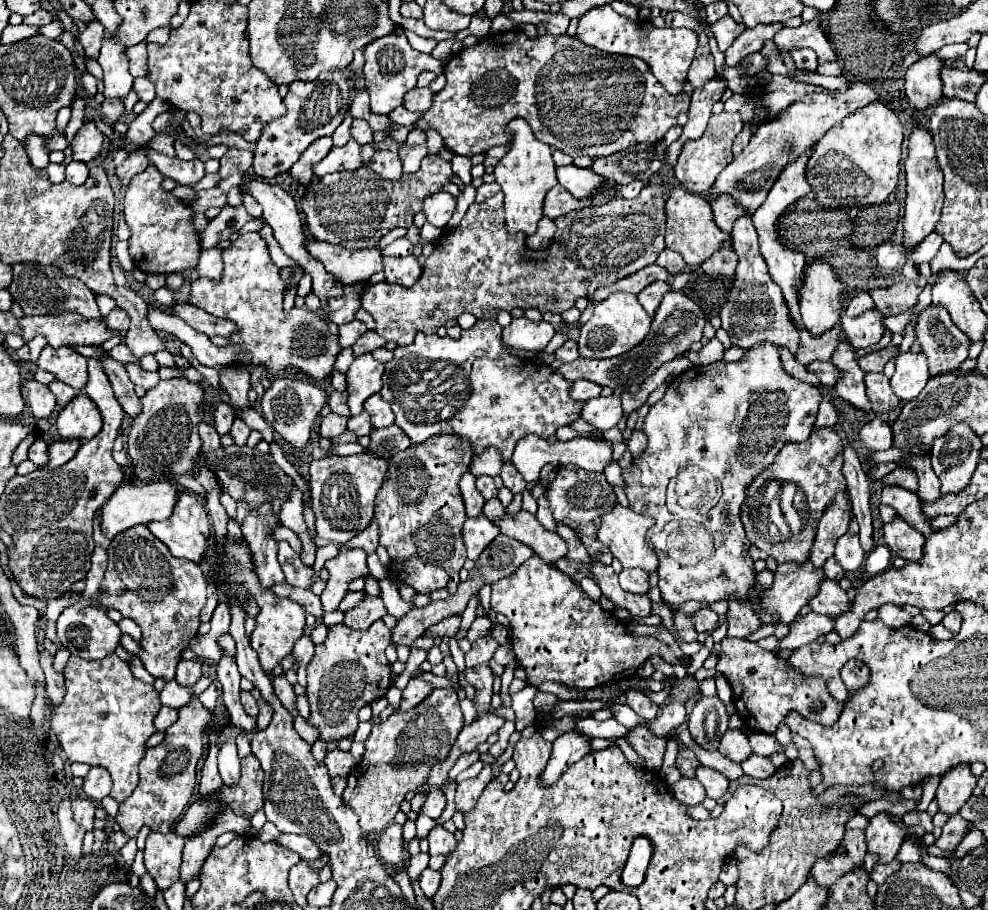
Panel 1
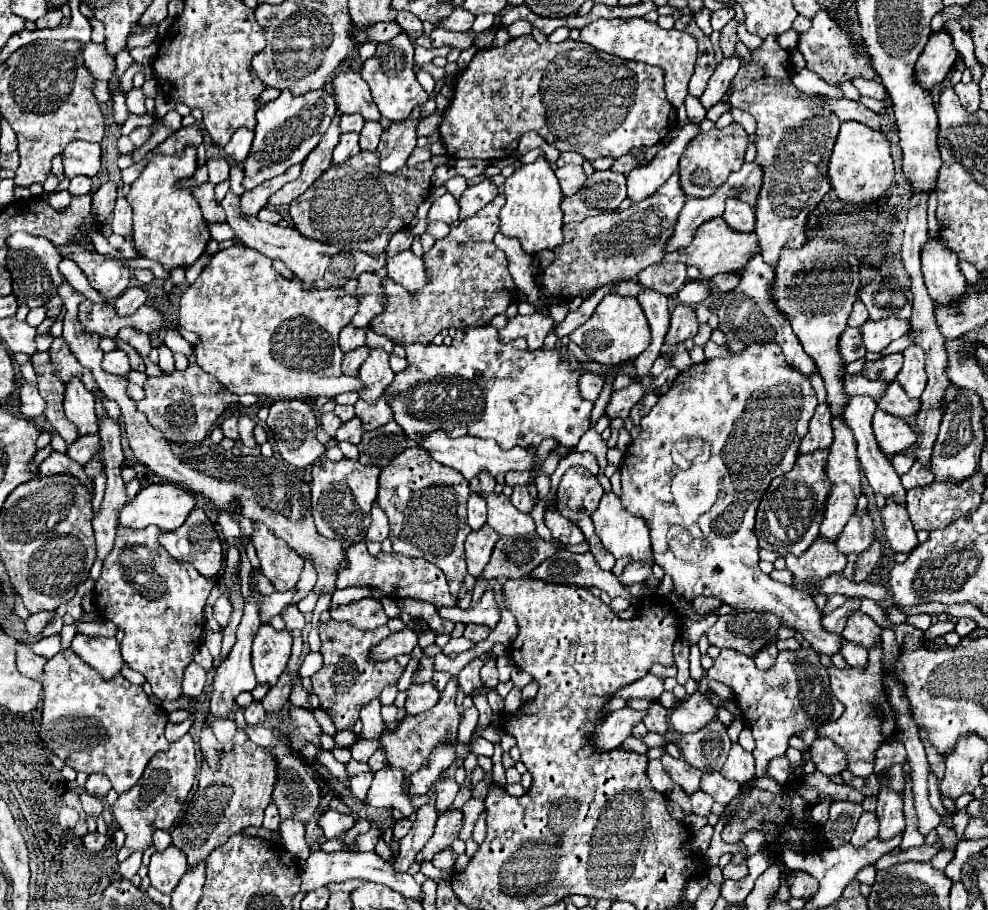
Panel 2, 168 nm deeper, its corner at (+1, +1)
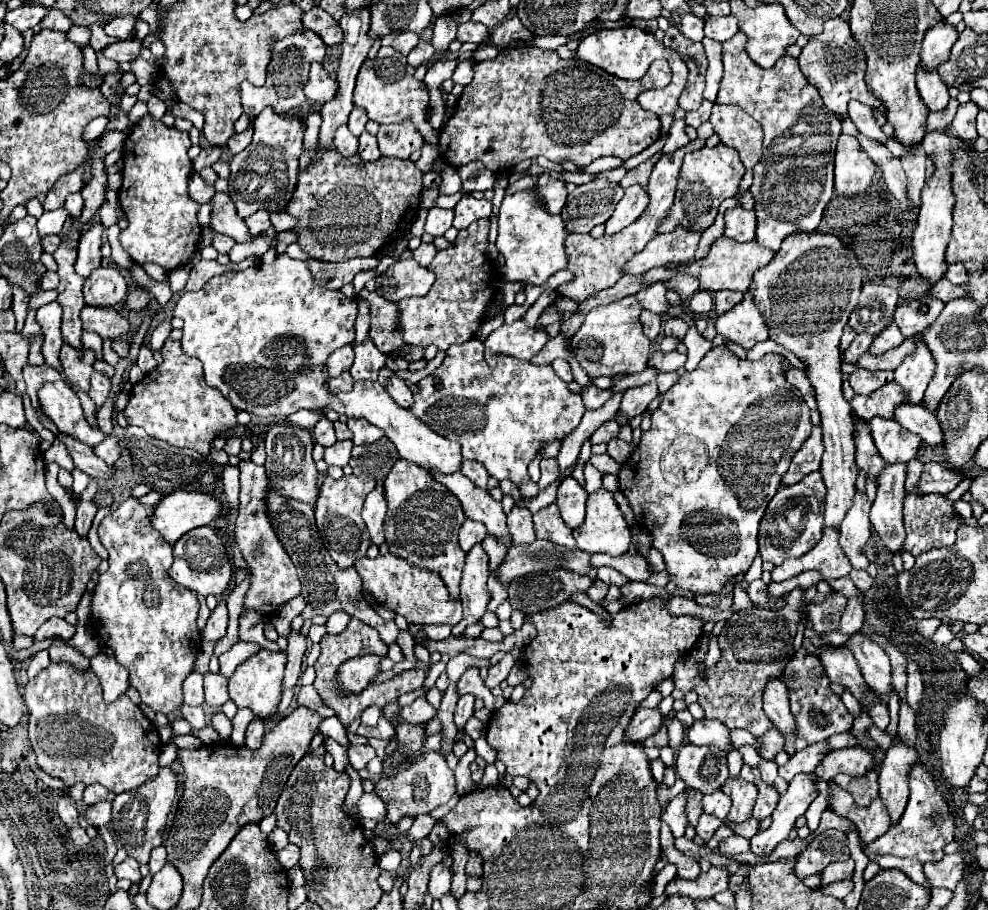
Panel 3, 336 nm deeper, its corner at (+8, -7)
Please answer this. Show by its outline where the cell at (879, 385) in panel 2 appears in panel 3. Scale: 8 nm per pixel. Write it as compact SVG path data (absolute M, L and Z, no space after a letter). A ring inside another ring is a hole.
M888 382L874 394L854 396L850 404L852 404L852 410L858 414L858 418L864 418L866 422L870 422L874 416L892 418L896 406L908 404L908 400L904 398L904 390L900 390L896 382Z

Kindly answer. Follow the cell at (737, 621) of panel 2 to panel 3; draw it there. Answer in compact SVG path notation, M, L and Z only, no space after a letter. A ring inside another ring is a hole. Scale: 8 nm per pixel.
M794 588L786 598L786 606L780 612L764 608L736 612L718 636L722 650L720 664L712 666L712 670L704 670L704 678L700 678L698 673L693 673L693 658L681 658L675 664L671 677L675 689L684 694L694 690L706 719L720 720L728 728L750 730L750 734L754 736L766 734L766 730L772 728L772 722L762 710L764 686L772 678L782 678L784 664L788 664L788 658L792 658L794 654L796 628L798 622L804 620L798 614L803 594L804 588Z

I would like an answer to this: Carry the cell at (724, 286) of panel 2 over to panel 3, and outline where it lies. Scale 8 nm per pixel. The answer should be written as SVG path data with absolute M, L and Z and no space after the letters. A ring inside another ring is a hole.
M730 290L716 292L714 294L714 310L716 310L716 314L724 314L724 312L732 310L742 298L744 298L744 294L740 294L740 292L730 292Z

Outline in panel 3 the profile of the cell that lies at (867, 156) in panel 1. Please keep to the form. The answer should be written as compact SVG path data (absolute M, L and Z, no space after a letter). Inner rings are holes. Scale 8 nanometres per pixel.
M840 134L836 148L836 192L842 196L852 196L864 192L876 172L876 164L864 154L864 148L854 136Z

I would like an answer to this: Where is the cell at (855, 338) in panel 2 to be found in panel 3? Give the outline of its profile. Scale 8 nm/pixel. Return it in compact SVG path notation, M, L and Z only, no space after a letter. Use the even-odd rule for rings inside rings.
M858 334L858 336L852 340L850 348L844 352L844 360L850 362L850 364L854 364L864 352L868 352L872 340L874 340L872 334Z

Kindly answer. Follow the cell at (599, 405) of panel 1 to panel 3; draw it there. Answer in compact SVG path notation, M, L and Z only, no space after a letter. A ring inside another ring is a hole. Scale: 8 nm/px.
M648 382L648 384L638 386L638 388L628 388L622 396L620 412L626 414L628 418L634 418L636 414L642 414L656 396L658 396L656 382Z

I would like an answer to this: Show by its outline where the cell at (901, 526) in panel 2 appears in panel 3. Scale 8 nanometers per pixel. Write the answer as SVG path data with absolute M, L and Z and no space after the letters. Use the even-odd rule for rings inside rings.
M886 464L880 478L876 478L878 492L870 510L870 524L892 554L900 552L906 538L902 524L902 500L906 496L904 482L906 464Z

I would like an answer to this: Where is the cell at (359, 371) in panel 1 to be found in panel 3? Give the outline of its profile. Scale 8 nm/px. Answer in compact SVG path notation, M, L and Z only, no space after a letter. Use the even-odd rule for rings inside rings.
M366 340L362 344L354 344L356 360L350 368L350 376L354 380L376 380L380 368L386 366L386 356L378 352L372 340Z

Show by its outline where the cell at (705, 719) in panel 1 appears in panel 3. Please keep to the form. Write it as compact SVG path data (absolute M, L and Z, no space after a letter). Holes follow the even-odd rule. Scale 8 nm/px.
M686 744L678 750L676 772L688 788L702 794L712 794L712 790L722 788L722 784L728 780L726 752L716 746L710 748Z

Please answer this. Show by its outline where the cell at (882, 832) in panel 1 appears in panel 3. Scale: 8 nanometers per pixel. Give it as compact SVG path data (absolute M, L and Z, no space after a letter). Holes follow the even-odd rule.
M898 736L892 740L892 746L886 750L882 760L878 784L880 784L880 798L884 800L892 824L900 820L900 814L908 802L908 774L912 766L918 762L918 754L912 746L902 742Z

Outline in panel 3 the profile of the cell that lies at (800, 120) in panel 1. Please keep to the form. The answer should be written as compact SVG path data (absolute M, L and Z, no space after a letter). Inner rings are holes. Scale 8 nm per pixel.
M676 228L670 234L658 234L648 242L648 246L634 254L628 262L622 274L634 274L640 276L656 266L666 266L670 262L686 262L694 256L698 248L700 234L688 232L686 228Z

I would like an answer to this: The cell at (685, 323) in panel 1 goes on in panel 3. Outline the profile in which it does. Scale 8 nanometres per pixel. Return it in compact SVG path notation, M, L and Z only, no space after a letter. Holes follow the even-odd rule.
M670 318L664 322L664 334L666 336L676 336L676 338L684 338L688 330L688 324L682 318Z

